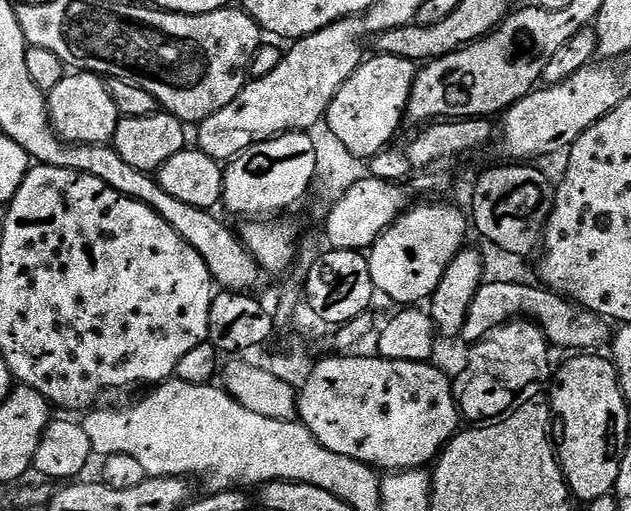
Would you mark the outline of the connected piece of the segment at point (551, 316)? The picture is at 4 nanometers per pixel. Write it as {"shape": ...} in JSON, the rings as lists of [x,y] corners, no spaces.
{"shape":[[[483,281],[482,287],[476,292],[472,300],[472,308],[468,308],[468,320],[464,320],[461,341],[473,344],[486,338],[497,326],[505,322],[526,319],[535,323],[539,330],[546,335],[551,347],[566,352],[594,352],[611,341],[612,326],[605,318],[599,318],[590,310],[583,310],[581,306],[565,297],[559,296],[552,290],[541,285],[525,286],[522,282],[490,282]]]}

